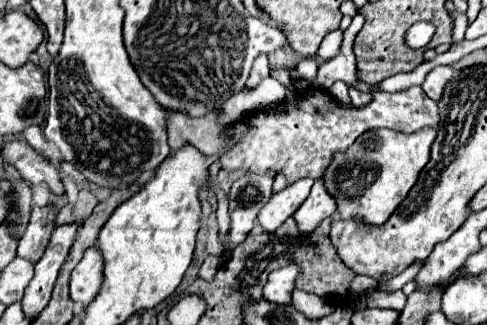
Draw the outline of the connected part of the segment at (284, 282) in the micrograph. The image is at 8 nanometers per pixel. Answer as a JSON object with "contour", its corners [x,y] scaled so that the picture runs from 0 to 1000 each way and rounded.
{"contour":[[[606,809],[561,834],[540,883],[540,920],[565,938],[598,938],[598,902],[606,883],[610,834],[614,828],[606,822]]]}

